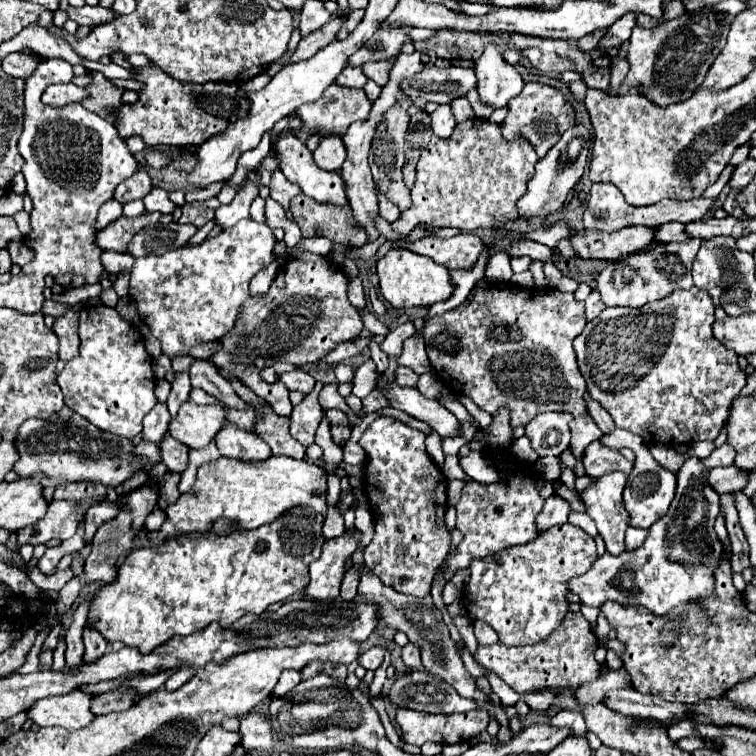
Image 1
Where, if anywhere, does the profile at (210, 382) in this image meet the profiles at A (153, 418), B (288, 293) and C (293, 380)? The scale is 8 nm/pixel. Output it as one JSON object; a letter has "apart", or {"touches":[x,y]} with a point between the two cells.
{"A":"apart","B":{"touches":[218,371]},"C":"apart"}

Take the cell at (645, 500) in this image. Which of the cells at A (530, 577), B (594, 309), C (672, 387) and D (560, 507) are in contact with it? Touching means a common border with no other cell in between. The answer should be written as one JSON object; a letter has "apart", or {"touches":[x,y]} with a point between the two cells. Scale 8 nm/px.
{"A":"apart","B":"apart","C":{"touches":[633,433]},"D":"apart"}

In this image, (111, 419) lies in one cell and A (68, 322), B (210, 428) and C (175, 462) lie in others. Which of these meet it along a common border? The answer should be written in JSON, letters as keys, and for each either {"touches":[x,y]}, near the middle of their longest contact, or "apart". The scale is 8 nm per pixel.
{"A":{"touches":[79,340]},"B":"apart","C":"apart"}

